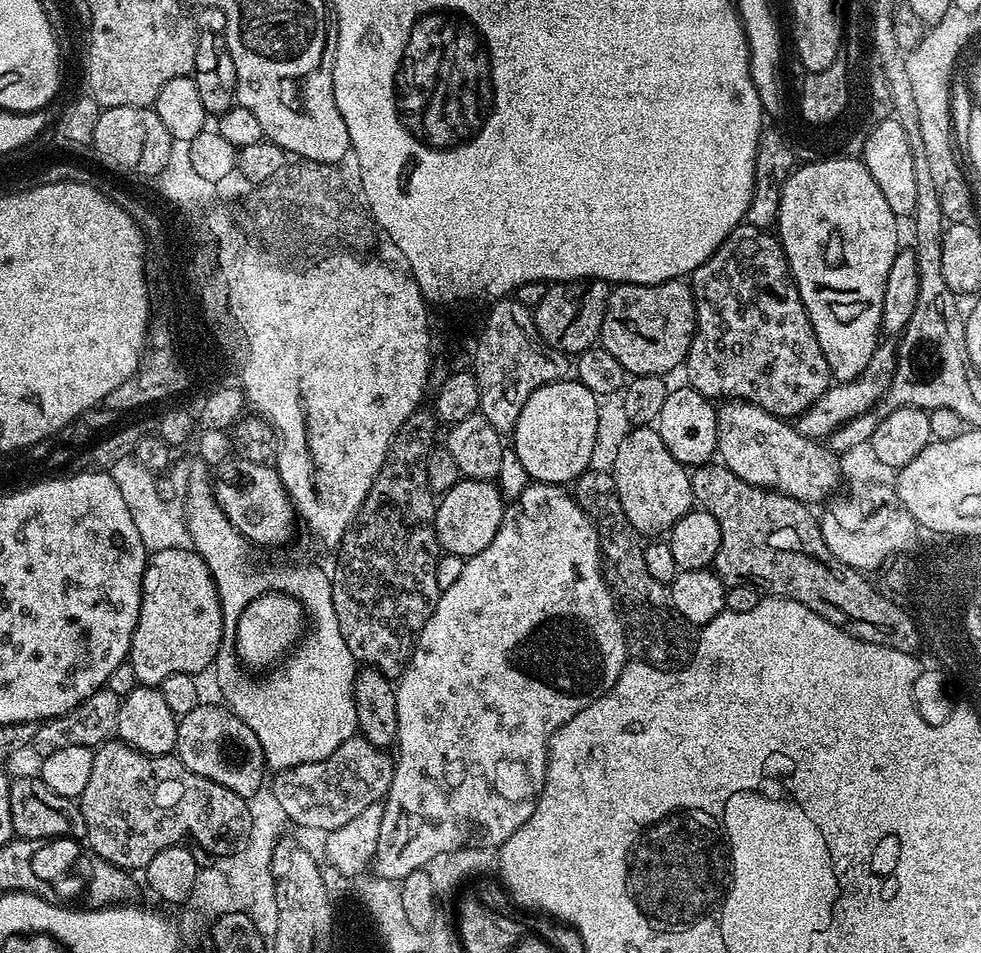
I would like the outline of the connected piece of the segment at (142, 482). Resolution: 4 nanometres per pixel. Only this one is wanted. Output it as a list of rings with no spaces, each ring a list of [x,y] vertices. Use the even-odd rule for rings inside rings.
[[[134,454],[124,456],[108,471],[121,491],[122,498],[130,509],[131,518],[134,519],[134,526],[141,535],[143,546],[149,553],[191,547],[192,539],[189,536],[185,509],[181,505],[176,506],[175,501],[167,501],[159,496],[155,475]]]

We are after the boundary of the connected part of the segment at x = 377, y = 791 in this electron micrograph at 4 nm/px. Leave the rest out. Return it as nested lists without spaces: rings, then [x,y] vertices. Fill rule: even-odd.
[[[355,735],[338,746],[337,750],[326,760],[314,763],[302,763],[296,768],[277,771],[270,782],[276,798],[281,803],[290,822],[299,829],[317,828],[330,833],[342,828],[368,806],[381,803],[388,795],[390,782],[393,780],[395,761],[393,757],[381,748],[374,747],[370,741],[360,735]]]

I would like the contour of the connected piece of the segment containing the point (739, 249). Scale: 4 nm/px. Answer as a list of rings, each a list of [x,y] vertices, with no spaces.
[[[747,222],[739,224],[712,257],[694,269],[690,287],[696,297],[696,333],[686,361],[687,383],[691,388],[709,398],[748,401],[781,418],[801,416],[815,400],[822,398],[833,374],[788,270],[784,248],[771,231]]]

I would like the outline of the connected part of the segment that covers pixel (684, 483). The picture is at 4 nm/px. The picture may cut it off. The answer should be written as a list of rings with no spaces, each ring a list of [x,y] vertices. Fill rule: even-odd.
[[[636,426],[631,429],[628,436],[622,439],[618,447],[618,456],[612,468],[612,477],[618,490],[618,498],[622,502],[622,510],[630,522],[630,526],[637,534],[644,538],[656,538],[661,534],[671,532],[672,528],[686,513],[694,508],[694,480],[689,469],[680,464],[666,450],[666,442],[662,442],[659,431],[652,426]]]

